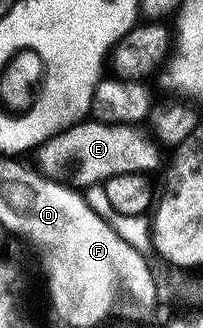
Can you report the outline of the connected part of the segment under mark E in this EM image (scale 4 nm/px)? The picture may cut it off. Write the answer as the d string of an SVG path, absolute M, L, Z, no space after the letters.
M84 119L78 121L75 125L70 125L65 131L61 131L57 135L53 135L48 141L43 142L38 149L34 150L33 157L35 157L34 164L37 166L39 172L45 174L49 179L61 182L62 185L70 185L72 189L78 189L80 191L87 190L90 185L102 185L104 181L113 179L113 175L125 175L126 173L145 173L150 174L151 169L155 169L159 165L159 152L161 152L160 146L156 144L154 140L151 140L145 133L143 135L142 128L134 125L110 125L104 121L96 121L94 119Z

